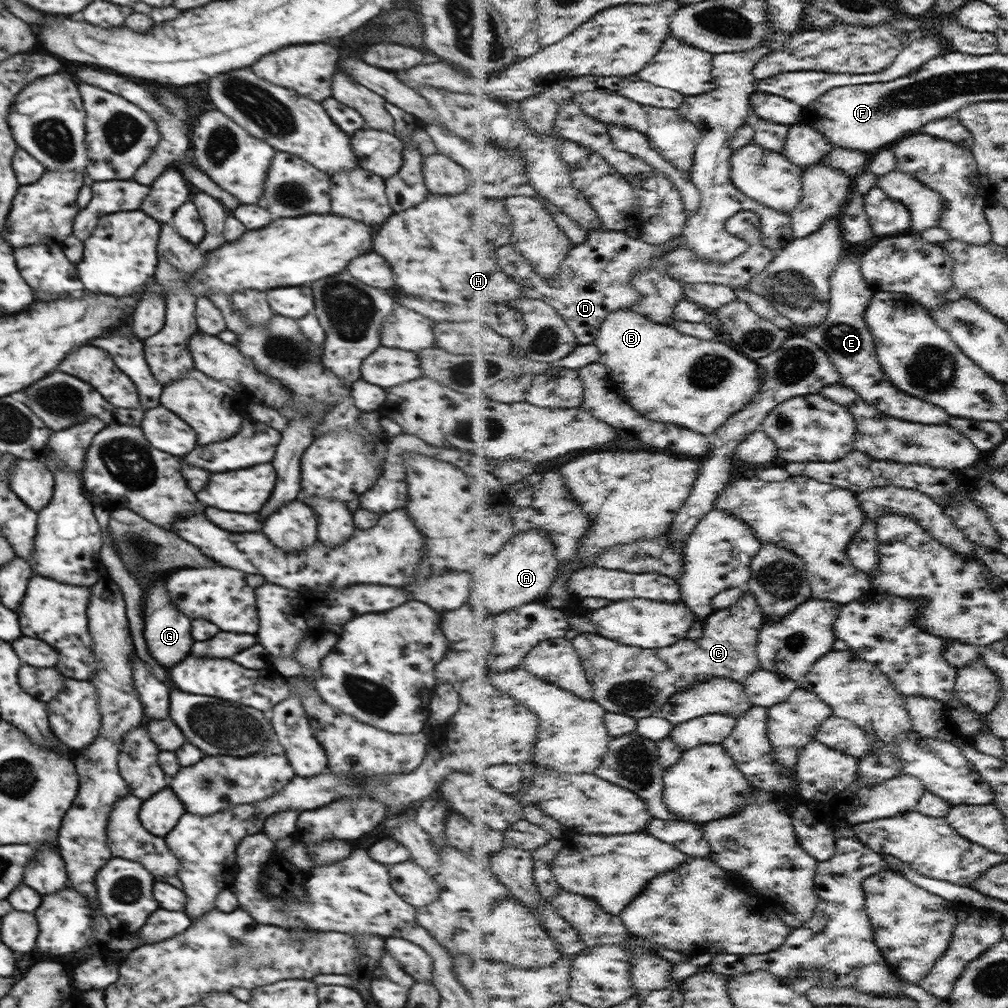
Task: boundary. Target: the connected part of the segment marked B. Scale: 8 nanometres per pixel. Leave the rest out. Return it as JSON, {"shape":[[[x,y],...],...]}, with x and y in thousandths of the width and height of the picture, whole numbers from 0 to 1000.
{"shape":[[[626,304],[605,311],[604,316],[597,322],[593,342],[598,354],[597,359],[605,363],[605,366],[608,367],[609,378],[612,378],[613,382],[617,382],[617,386],[621,386],[621,392],[625,394],[629,405],[632,405],[639,413],[643,413],[646,417],[653,417],[653,419],[661,419],[663,421],[665,419],[667,421],[677,421],[678,425],[685,425],[689,429],[708,434],[710,429],[714,428],[712,425],[719,424],[720,419],[724,415],[727,415],[730,409],[740,407],[756,391],[758,373],[752,358],[743,355],[739,350],[726,345],[726,343],[722,343],[722,341],[714,337],[698,337],[691,333],[683,332],[669,322],[655,321],[653,318],[647,317],[644,313],[633,310],[632,307],[626,306]]]}

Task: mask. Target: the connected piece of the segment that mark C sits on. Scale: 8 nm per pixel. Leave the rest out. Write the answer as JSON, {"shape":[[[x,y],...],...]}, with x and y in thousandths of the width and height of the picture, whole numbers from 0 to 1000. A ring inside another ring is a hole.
{"shape":[[[745,584],[730,601],[709,606],[698,617],[698,633],[692,636],[681,633],[655,644],[623,641],[594,627],[575,628],[568,637],[590,679],[590,694],[603,705],[632,713],[643,712],[657,705],[669,689],[691,679],[713,671],[739,678],[747,667],[757,664],[752,637],[760,610]]]}

